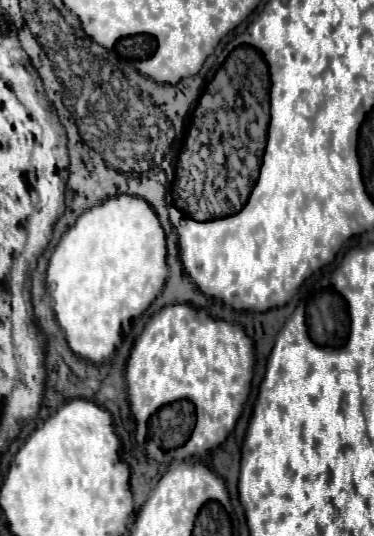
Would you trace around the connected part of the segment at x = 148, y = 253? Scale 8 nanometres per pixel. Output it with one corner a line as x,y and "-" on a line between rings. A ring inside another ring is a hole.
122,194
86,210
76,224
62,234
46,270
46,290
54,302
54,316
58,326
64,330
68,348
78,358
92,364
108,360
122,342
126,330
130,330
130,322
156,300
164,286
166,274
168,266
164,230
154,210
144,200

